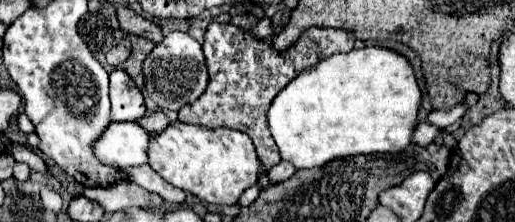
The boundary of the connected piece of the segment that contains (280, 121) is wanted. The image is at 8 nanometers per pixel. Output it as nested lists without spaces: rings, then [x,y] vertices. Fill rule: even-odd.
[[[365,46],[343,54],[333,54],[317,62],[311,70],[303,70],[289,82],[267,110],[271,136],[279,148],[281,160],[291,160],[295,168],[317,168],[337,158],[357,154],[395,154],[411,144],[411,132],[417,124],[421,90],[417,86],[411,64],[397,52]]]

